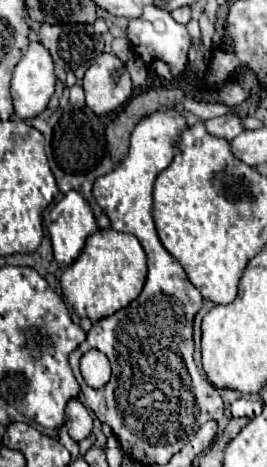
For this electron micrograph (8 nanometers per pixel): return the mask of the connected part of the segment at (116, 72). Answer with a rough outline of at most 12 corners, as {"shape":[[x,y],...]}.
{"shape":[[104,52],[84,76],[94,114],[120,108],[132,96],[124,62]]}

